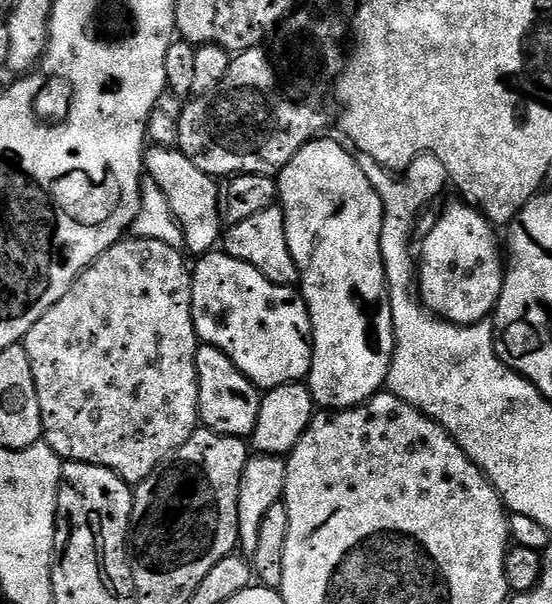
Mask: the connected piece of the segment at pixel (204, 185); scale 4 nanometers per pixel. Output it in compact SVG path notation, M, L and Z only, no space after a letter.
M147 147L144 153L144 172L149 180L160 186L160 190L164 190L168 206L172 206L172 214L178 219L178 225L186 238L185 251L194 258L215 251L224 235L219 181L204 174L204 170L200 170L200 166L196 166L196 162L192 162L192 158L188 158L177 147Z

